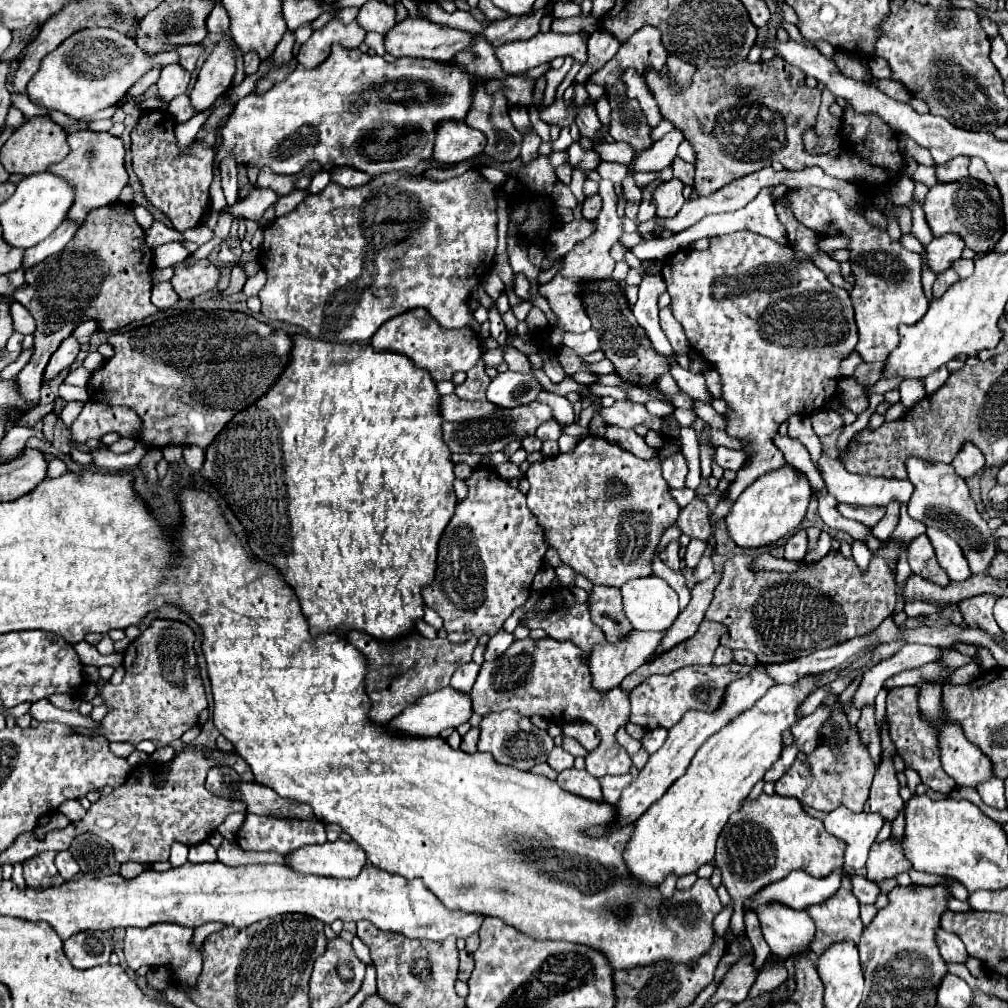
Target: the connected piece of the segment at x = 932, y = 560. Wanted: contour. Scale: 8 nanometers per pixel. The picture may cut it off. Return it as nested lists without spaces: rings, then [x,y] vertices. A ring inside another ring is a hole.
[[[921,534],[919,538],[915,538],[909,544],[909,564],[911,564],[913,574],[917,574],[917,576],[921,576],[933,584],[947,586],[951,582],[947,578],[945,570],[939,566],[935,552],[933,552],[933,546],[925,534]]]

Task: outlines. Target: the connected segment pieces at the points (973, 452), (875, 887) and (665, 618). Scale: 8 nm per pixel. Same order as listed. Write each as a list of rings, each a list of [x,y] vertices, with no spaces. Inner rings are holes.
[[[965,442],[959,450],[959,454],[953,458],[951,466],[957,470],[961,478],[971,478],[985,466],[985,456],[973,442]]]
[[[851,876],[851,882],[853,882],[853,894],[859,898],[861,904],[875,904],[877,896],[881,894],[879,884],[869,882],[863,876]]]
[[[659,576],[637,578],[621,586],[623,608],[635,630],[663,632],[679,614],[677,592]]]

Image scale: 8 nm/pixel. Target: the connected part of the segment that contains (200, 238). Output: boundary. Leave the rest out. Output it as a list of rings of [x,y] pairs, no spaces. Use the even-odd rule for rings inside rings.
[[[199,225],[195,228],[186,230],[182,232],[185,240],[194,242],[199,246],[209,242],[214,237],[213,230],[209,229],[206,226]]]

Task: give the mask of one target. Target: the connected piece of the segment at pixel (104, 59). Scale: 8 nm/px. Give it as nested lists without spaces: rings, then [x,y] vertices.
[[[87,28],[75,32],[43,58],[41,68],[27,84],[27,96],[41,108],[59,110],[71,118],[85,118],[113,106],[145,72],[157,64],[175,62],[179,62],[179,54],[175,52],[149,56],[137,48],[133,38],[125,34],[111,28]]]

